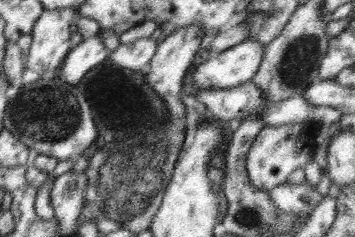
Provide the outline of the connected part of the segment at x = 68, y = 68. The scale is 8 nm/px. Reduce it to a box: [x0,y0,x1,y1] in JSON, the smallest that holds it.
[59,35,109,84]

